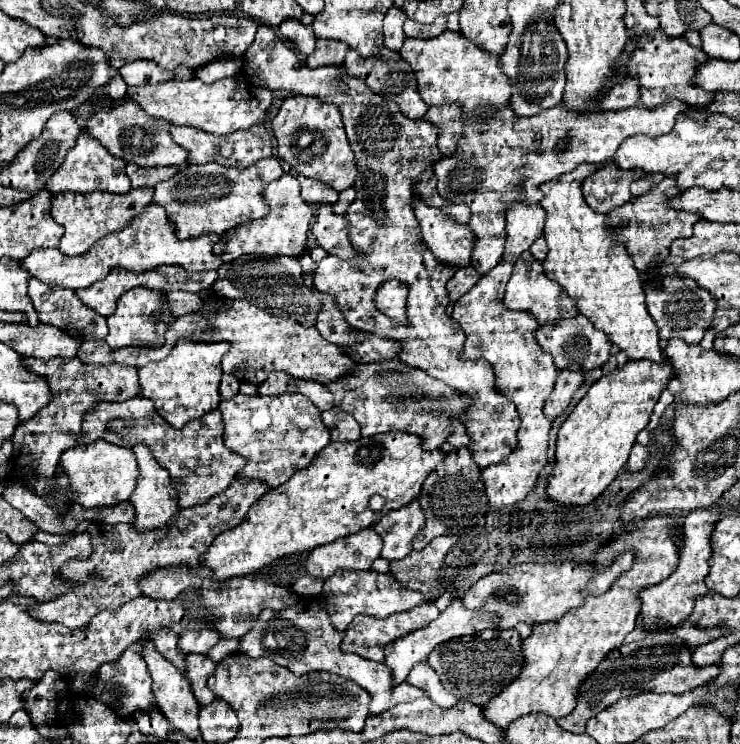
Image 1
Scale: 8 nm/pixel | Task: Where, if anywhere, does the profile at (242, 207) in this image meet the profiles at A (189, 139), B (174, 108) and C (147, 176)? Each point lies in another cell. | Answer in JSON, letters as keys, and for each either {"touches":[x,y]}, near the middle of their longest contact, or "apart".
{"A":{"touches":[231,166]},"B":"apart","C":{"touches":[167,179]}}

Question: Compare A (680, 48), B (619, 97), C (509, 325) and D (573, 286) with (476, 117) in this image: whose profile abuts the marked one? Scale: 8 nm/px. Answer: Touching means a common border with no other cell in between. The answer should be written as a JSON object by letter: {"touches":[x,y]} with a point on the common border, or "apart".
{"A":{"touches":[664,102]},"B":{"touches":[617,109]},"C":{"touches":[505,231]},"D":{"touches":[560,175]}}

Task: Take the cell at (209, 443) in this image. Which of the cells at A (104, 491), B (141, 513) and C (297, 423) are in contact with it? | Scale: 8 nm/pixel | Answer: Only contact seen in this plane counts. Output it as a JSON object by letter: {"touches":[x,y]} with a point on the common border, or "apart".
{"A":{"touches":[107,441]},"B":{"touches":[162,467]},"C":{"touches":[228,447]}}

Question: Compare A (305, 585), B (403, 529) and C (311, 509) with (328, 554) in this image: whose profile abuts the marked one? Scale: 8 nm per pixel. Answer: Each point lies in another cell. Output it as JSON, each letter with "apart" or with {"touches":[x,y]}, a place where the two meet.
{"A":{"touches":[314,577]},"B":{"touches":[381,538]},"C":{"touches":[340,537]}}

